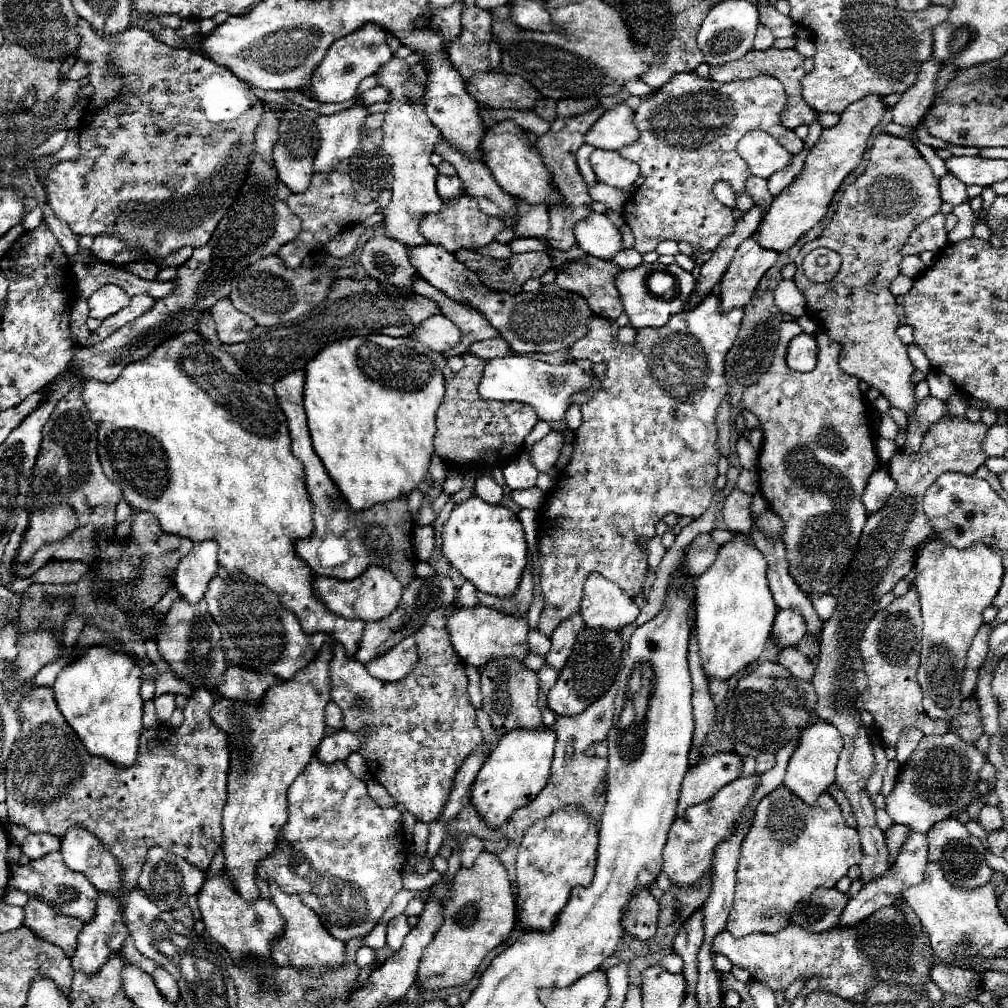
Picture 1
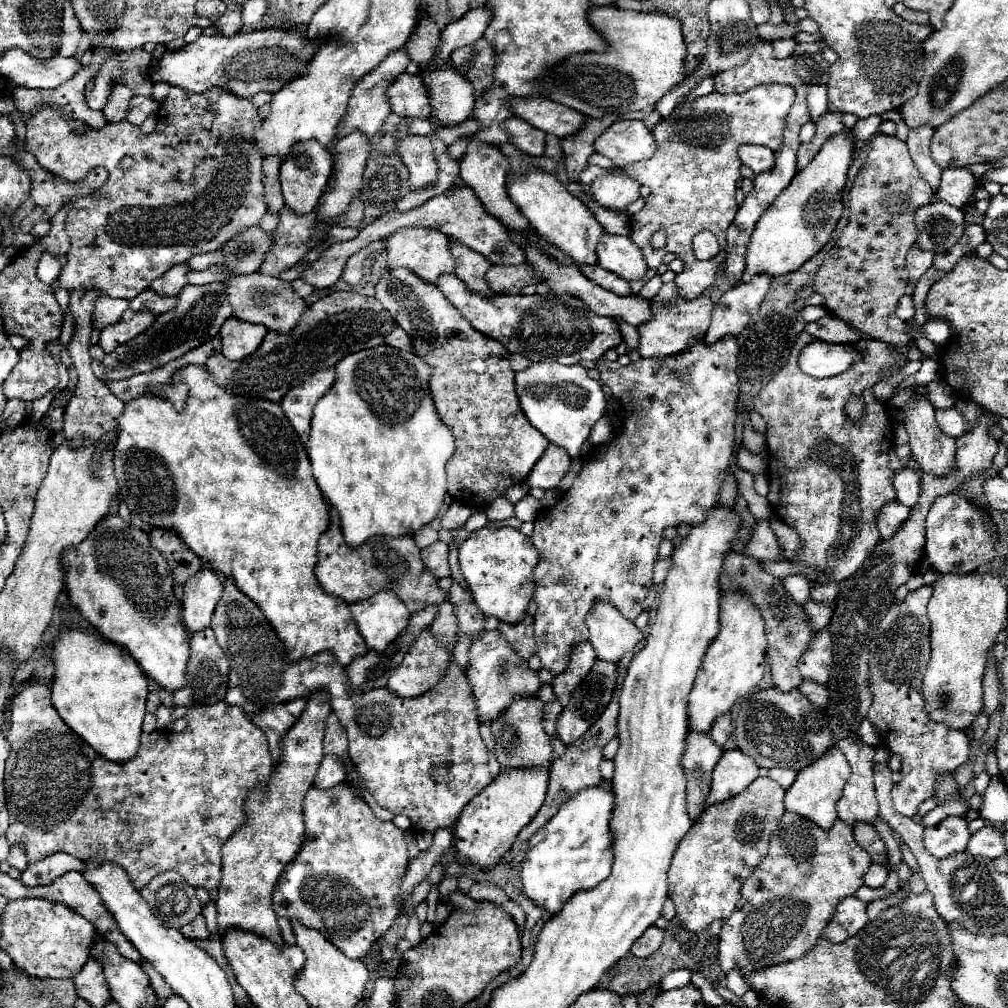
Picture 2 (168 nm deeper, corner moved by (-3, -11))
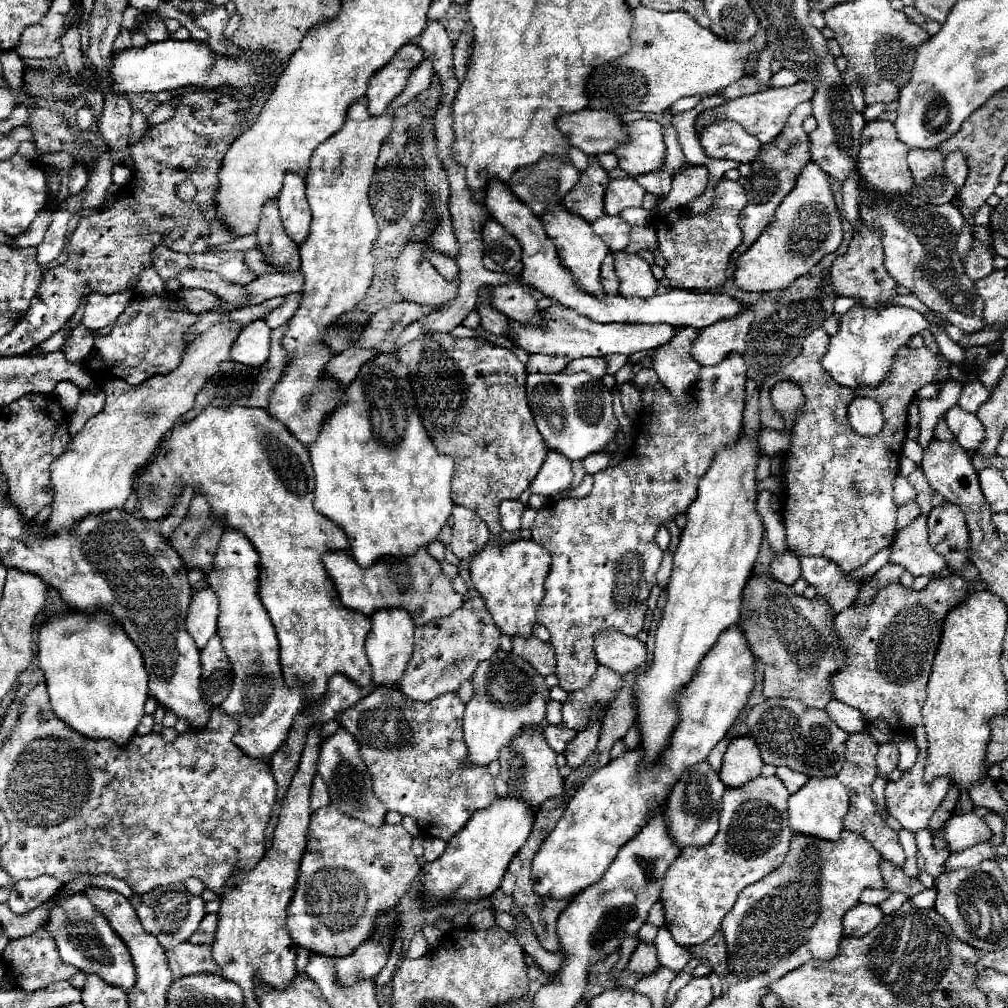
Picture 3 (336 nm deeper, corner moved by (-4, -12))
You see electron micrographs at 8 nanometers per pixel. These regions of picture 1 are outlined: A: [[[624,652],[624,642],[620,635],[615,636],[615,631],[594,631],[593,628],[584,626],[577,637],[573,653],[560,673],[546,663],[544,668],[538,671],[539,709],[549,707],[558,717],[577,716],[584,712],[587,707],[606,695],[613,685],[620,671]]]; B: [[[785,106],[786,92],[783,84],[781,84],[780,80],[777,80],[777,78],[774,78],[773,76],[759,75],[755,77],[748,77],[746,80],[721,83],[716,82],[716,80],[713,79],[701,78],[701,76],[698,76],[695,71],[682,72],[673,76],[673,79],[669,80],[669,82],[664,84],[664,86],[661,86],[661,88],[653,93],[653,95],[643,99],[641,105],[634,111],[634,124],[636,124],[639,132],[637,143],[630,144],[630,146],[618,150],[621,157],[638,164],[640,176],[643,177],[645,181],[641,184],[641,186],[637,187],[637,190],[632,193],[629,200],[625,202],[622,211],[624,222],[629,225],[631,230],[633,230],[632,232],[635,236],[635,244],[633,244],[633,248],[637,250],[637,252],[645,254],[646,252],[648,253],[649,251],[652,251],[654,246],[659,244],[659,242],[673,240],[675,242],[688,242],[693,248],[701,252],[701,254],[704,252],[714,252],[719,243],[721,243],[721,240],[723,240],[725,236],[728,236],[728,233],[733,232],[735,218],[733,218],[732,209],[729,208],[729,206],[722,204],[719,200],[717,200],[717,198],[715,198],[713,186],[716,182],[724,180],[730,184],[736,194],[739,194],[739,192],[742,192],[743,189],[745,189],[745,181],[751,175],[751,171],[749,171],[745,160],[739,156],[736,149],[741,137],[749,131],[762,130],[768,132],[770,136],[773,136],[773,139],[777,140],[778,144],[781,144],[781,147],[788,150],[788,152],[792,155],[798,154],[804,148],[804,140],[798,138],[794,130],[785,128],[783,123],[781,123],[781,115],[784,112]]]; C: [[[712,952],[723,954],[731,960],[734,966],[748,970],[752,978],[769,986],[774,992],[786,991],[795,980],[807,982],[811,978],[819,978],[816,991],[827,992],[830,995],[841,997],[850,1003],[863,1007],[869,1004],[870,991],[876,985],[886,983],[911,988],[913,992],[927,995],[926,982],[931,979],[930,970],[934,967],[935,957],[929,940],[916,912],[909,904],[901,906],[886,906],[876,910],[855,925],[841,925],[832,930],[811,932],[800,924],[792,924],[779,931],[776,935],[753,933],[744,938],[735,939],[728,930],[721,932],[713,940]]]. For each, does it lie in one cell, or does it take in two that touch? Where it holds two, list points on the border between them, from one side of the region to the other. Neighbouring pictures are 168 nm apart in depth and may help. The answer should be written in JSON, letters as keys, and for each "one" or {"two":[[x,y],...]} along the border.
{"A":{"two":[[558,673],[556,682],[546,696],[548,706]]},"B":"one","C":"one"}

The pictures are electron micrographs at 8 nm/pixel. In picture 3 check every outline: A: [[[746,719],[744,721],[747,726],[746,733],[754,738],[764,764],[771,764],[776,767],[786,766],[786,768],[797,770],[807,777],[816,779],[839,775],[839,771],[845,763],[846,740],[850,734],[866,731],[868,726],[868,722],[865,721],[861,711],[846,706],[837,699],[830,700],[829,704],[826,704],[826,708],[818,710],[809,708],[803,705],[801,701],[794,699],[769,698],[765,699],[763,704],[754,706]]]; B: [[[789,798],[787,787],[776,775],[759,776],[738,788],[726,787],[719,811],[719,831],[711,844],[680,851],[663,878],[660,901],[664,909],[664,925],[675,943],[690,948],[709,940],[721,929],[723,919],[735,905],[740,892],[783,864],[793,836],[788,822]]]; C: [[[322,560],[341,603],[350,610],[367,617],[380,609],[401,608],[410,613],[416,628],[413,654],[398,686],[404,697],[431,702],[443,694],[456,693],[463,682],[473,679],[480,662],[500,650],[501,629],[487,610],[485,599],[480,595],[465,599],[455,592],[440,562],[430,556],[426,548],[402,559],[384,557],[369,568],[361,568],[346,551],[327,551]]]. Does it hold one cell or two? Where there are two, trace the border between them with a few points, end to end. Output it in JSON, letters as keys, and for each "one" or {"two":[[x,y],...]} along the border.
{"A":{"two":[[824,708],[830,718],[849,734]]},"B":"one","C":{"two":[[465,599],[449,615],[436,617],[427,623],[415,626]]}}

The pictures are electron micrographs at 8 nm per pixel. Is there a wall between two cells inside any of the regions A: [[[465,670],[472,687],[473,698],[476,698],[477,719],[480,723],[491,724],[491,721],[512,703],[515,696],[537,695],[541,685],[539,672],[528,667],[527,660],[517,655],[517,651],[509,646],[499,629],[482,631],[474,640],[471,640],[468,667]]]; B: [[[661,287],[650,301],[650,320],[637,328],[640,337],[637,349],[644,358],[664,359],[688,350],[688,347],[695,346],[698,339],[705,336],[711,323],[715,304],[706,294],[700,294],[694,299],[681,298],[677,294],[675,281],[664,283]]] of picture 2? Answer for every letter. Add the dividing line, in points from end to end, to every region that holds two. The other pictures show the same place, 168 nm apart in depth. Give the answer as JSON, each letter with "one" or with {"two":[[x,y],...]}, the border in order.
{"A":"one","B":"one"}

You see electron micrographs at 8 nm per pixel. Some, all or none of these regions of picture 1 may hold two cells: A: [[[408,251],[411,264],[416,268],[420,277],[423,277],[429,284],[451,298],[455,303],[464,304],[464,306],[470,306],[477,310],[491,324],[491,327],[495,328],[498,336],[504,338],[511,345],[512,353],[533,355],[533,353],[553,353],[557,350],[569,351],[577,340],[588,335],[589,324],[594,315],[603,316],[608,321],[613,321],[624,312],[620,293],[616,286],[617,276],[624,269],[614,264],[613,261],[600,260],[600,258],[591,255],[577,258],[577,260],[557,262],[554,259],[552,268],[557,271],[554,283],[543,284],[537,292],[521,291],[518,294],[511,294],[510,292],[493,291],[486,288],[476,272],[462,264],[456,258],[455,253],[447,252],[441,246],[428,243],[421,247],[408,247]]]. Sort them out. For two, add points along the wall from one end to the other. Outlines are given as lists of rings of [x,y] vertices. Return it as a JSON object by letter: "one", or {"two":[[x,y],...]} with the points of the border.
{"A":{"two":[[554,283],[565,289],[579,292],[594,314]]}}

